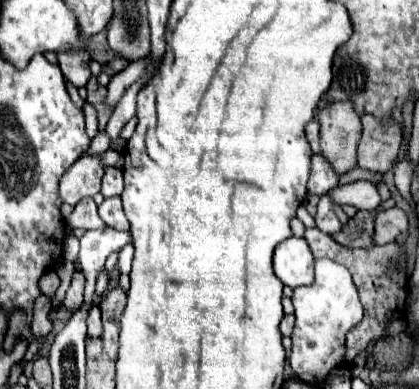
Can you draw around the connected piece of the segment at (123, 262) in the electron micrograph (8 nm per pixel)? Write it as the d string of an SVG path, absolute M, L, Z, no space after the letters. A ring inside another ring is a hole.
M128 244L118 252L118 270L120 274L130 274L130 264L132 264L132 256L134 256L134 246Z

